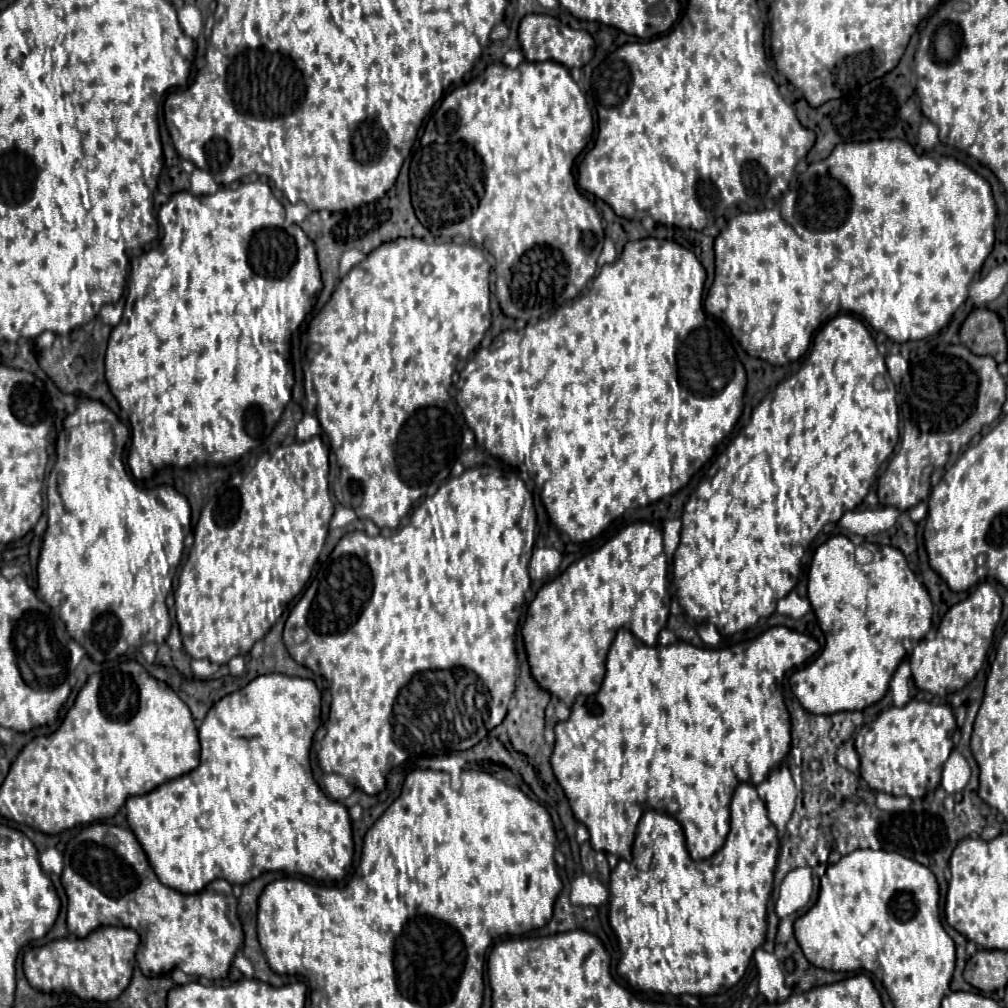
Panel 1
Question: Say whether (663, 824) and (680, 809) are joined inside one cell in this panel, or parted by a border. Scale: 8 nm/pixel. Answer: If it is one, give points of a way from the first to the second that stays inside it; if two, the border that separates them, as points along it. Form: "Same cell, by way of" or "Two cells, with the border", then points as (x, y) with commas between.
Two cells, with the border (632, 849), (640, 818), (646, 810), (653, 808), (655, 811), (671, 815), (671, 817), (674, 817), (679, 822), (679, 825), (683, 828), (689, 855)

